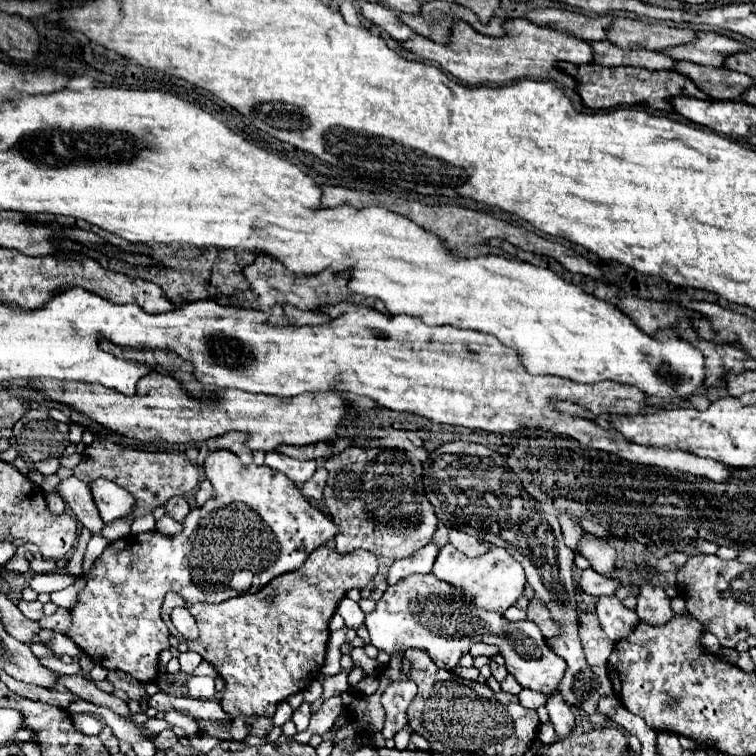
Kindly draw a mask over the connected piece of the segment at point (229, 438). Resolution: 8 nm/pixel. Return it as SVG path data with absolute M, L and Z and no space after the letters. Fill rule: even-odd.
M226 432L222 436L216 436L210 442L212 450L224 448L224 450L232 450L234 454L238 454L242 464L252 464L252 450L246 446L246 434L242 432Z

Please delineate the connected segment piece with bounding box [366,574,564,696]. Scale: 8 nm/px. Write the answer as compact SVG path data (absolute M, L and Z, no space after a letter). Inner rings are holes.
M412 574L402 582L388 586L376 604L376 610L366 614L366 628L370 632L370 642L378 650L392 656L394 652L402 654L408 648L420 648L430 654L438 668L446 670L456 668L474 642L500 646L500 654L506 658L506 670L514 674L522 688L546 696L558 694L558 682L564 674L564 660L548 648L546 638L534 622L522 620L512 624L496 612L476 610L466 594L438 580L434 574ZM506 646L510 652L506 652Z

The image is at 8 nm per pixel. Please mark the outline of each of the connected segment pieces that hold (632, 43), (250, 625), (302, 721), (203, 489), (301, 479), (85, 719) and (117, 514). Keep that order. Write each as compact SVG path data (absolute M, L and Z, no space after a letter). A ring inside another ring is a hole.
M618 18L608 30L608 40L626 50L630 48L666 50L672 46L694 42L694 38L698 38L698 34L692 28L652 24L632 18Z
M320 546L297 570L270 580L260 592L230 598L220 604L190 604L180 594L168 592L162 606L162 620L172 636L198 652L224 678L226 688L220 700L222 708L232 714L274 716L278 702L296 692L304 692L322 670L326 644L330 638L328 622L338 602L350 588L366 586L378 572L378 560L368 550L338 554L330 546ZM182 606L198 622L198 640L186 640L170 620L170 612Z
M302 702L302 706L292 716L292 722L296 724L298 730L306 730L310 724L310 716L312 716L310 714L310 702Z
M202 480L200 486L198 486L198 494L196 494L196 502L198 502L198 506L202 506L204 502L208 502L212 496L214 496L214 492L212 492L212 484L210 484L208 480Z
M268 452L264 464L286 474L298 486L304 484L306 480L310 480L318 468L316 460L296 460L296 458L290 458L286 454L280 454L280 452Z
M76 714L76 730L88 736L98 736L102 730L102 722L90 714Z
M96 478L94 482L88 484L92 498L100 510L100 516L104 520L104 524L110 524L118 518L124 518L132 512L134 506L134 498L120 488L116 482L104 480L104 478Z

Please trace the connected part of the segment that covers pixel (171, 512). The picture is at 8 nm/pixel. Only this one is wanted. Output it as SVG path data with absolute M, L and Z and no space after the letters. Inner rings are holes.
M174 496L164 504L164 512L166 512L166 516L182 522L190 512L190 502L184 496Z

